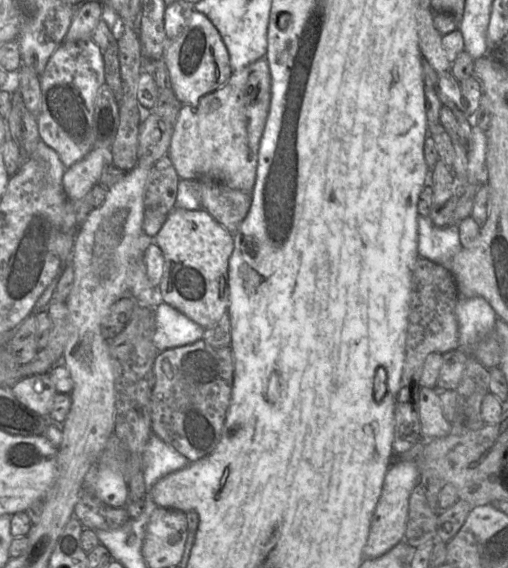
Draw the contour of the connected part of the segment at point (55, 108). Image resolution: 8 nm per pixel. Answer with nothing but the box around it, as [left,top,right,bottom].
[37,38,105,169]

